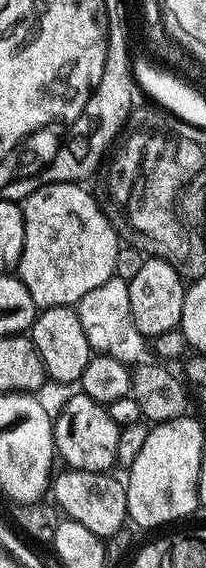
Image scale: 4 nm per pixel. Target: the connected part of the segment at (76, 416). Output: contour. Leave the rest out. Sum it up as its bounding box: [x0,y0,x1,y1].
[53,392,122,473]

